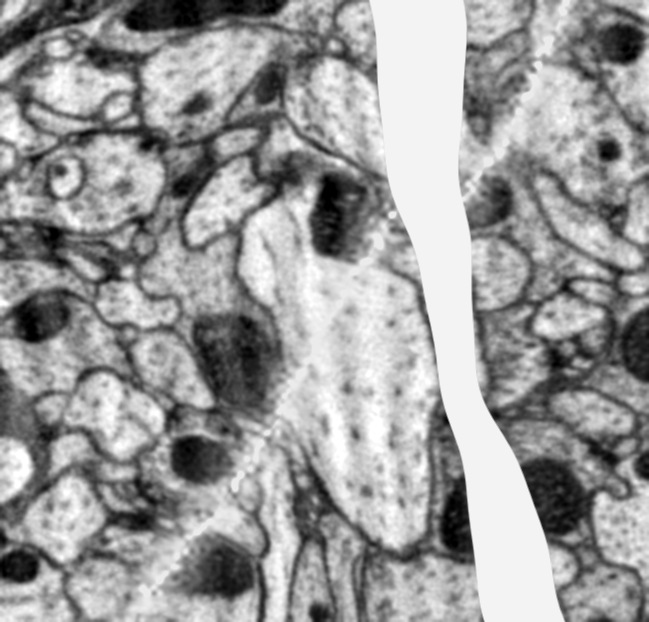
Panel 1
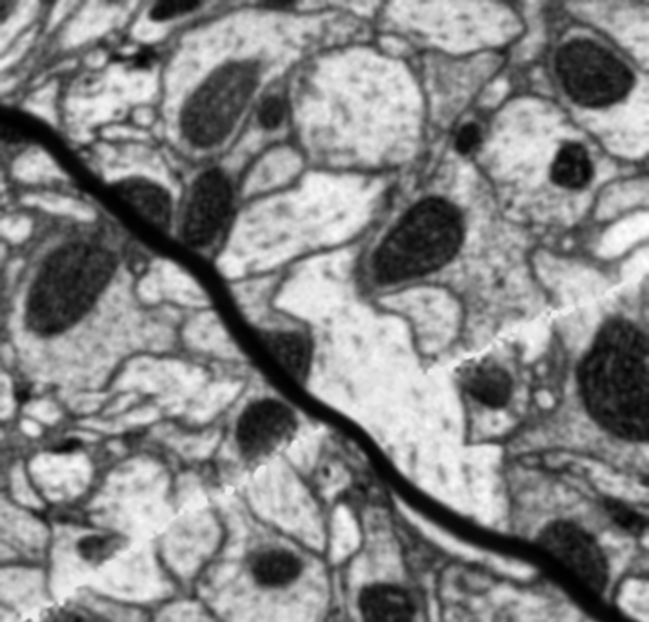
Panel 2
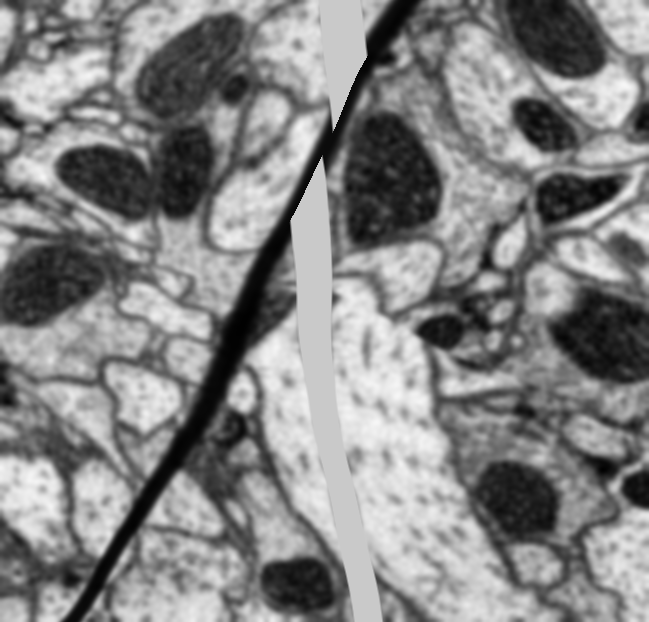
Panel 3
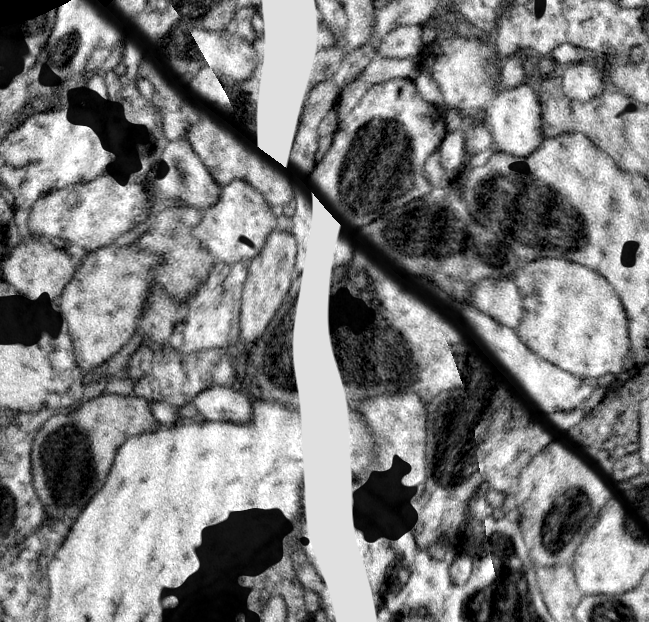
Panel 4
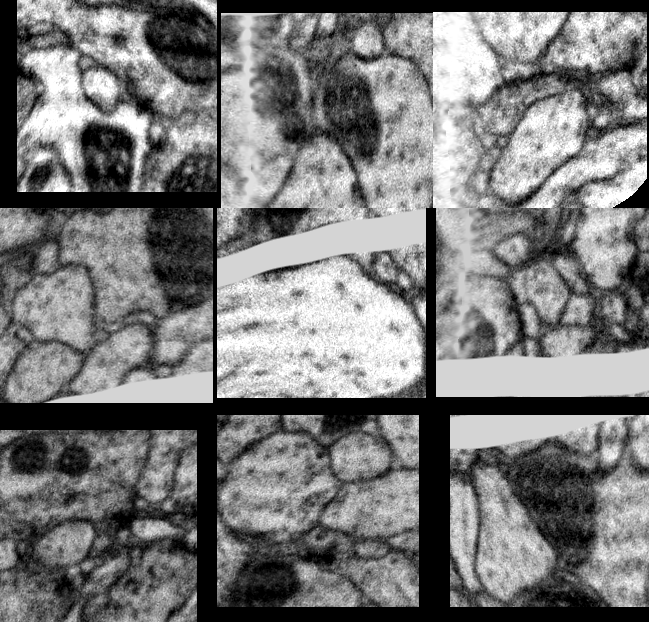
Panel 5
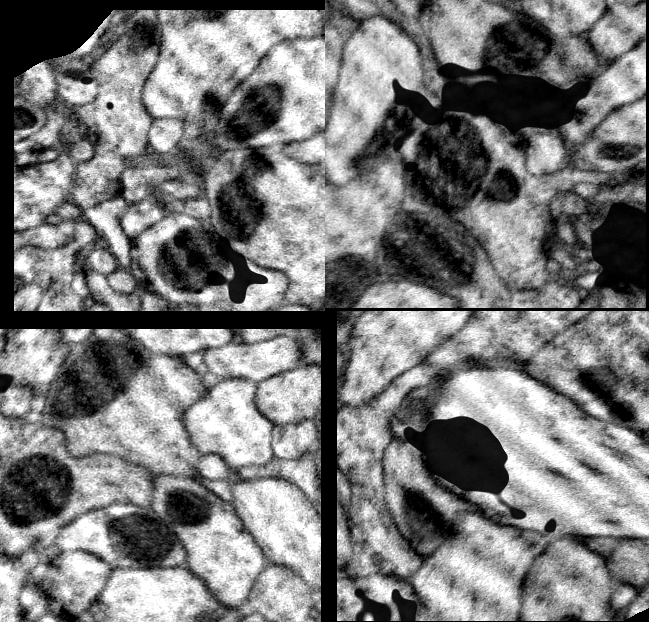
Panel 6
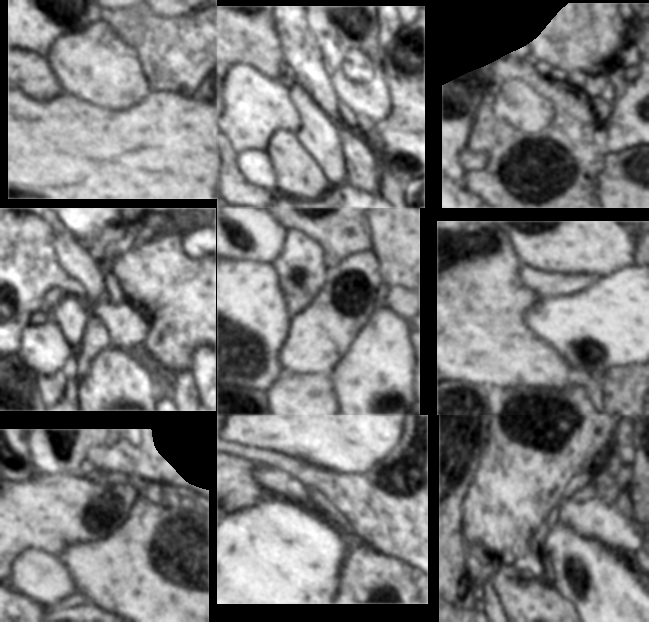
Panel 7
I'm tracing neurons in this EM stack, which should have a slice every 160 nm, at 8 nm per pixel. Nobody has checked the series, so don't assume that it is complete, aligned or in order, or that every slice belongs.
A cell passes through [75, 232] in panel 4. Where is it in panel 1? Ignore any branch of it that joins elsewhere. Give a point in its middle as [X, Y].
[62, 520]

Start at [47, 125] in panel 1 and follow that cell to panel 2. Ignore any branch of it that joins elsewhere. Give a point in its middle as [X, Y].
[114, 133]

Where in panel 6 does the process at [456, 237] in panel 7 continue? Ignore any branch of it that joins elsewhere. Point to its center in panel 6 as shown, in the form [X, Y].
[266, 209]

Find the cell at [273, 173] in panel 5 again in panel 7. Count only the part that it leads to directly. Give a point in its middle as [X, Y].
[545, 284]

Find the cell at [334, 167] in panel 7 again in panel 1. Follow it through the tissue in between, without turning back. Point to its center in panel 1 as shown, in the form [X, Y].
[120, 302]

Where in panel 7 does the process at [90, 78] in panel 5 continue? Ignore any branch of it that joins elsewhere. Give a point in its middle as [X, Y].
[591, 518]

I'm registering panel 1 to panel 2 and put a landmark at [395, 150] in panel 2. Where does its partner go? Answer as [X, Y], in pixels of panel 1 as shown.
[360, 142]

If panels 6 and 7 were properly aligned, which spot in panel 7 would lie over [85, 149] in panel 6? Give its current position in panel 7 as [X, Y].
[200, 249]

